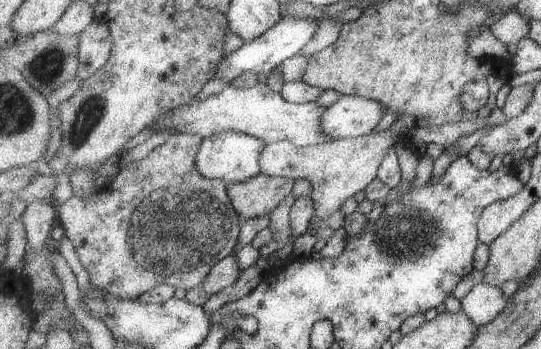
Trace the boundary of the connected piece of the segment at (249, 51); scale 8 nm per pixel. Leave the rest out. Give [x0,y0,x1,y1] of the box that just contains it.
[216,16,319,83]

